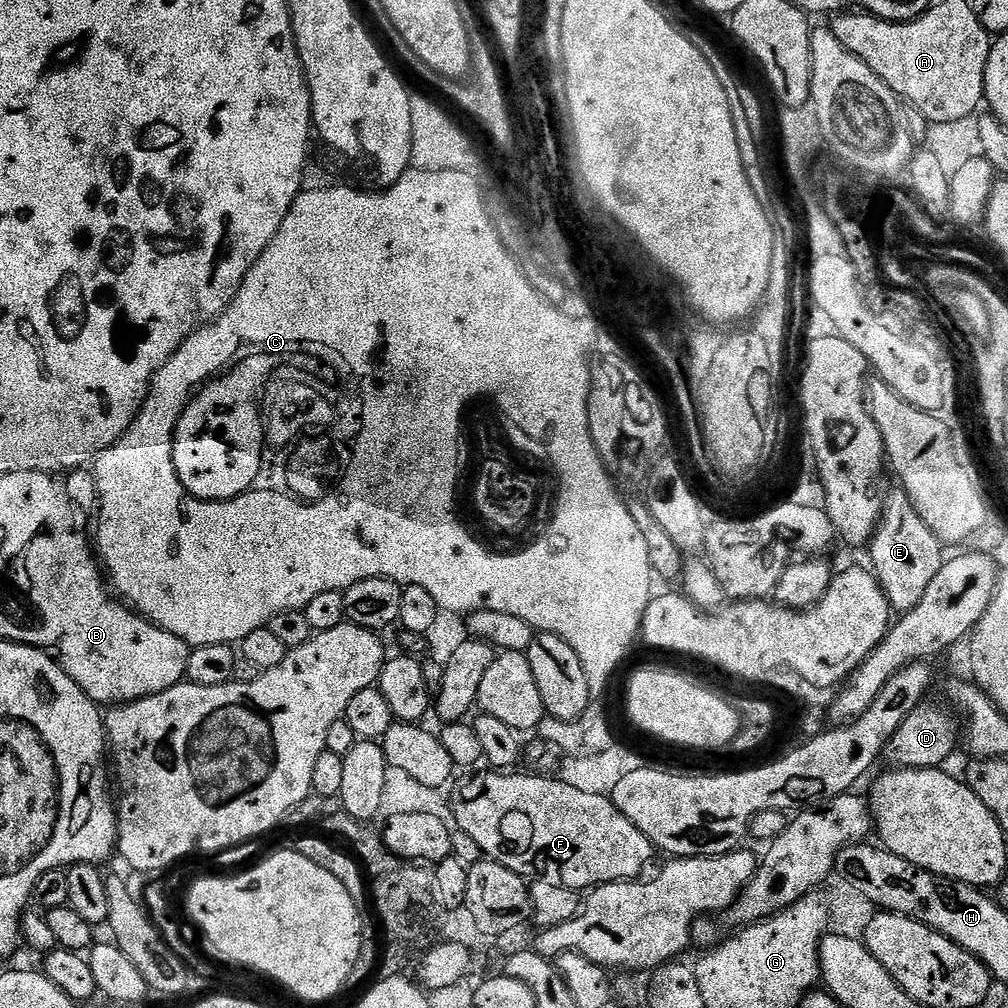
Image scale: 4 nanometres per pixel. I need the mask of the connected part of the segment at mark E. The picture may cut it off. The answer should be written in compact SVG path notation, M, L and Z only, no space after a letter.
M896 490L889 500L887 497L880 522L872 534L871 548L871 571L886 594L889 609L896 614L906 613L922 602L926 586L934 582L934 574L938 574L946 559L945 553L940 553L940 539L926 526L926 522L922 522L922 518L918 518L910 498L902 490Z

